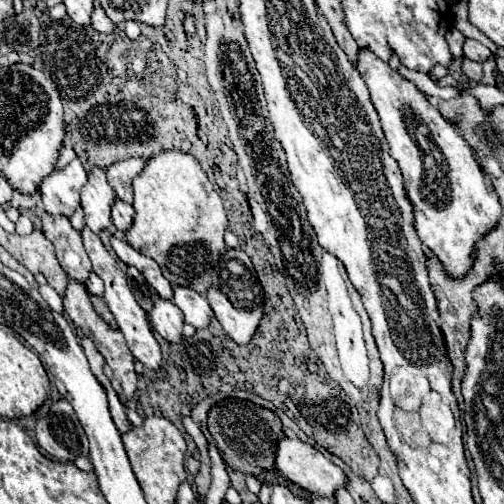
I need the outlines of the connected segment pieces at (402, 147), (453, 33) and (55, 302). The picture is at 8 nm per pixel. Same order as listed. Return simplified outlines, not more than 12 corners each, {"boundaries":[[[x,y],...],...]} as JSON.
{"boundaries":[[[371,50],[365,80],[415,230],[449,278],[501,204],[465,138]],[[451,28],[445,38],[453,58],[463,58],[463,36],[457,28]],[[39,286],[39,292],[54,312],[64,310],[62,297],[45,286]]]}

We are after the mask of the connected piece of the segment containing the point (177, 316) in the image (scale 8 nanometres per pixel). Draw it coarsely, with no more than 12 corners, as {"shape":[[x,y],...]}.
{"shape":[[169,300],[155,302],[149,316],[167,342],[183,340],[183,314]]}

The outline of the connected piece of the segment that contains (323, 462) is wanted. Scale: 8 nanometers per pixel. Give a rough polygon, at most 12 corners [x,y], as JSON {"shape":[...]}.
{"shape":[[281,438],[275,468],[311,494],[333,498],[347,476],[317,448]]}

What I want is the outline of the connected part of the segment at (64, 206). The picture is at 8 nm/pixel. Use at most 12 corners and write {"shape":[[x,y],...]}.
{"shape":[[75,158],[39,188],[49,214],[71,216],[87,170]]}

